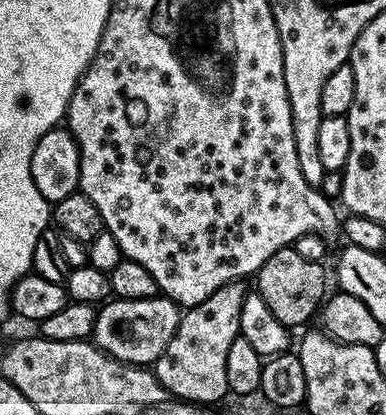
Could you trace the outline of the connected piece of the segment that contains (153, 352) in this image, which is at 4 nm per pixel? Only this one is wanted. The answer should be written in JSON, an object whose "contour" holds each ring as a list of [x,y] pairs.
{"contour":[[[155,297],[153,299],[115,299],[97,308],[98,317],[94,322],[93,342],[113,359],[121,363],[153,365],[164,353],[168,341],[178,328],[179,304],[173,299]]]}

